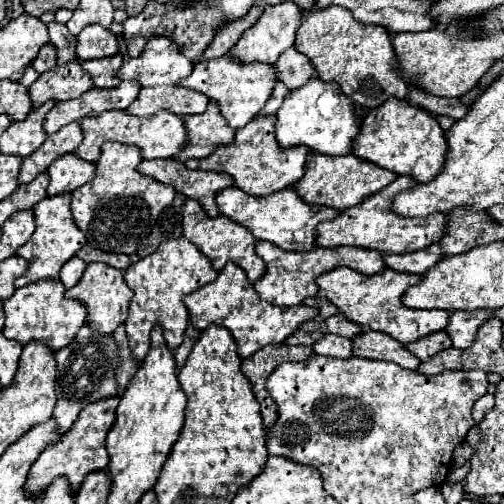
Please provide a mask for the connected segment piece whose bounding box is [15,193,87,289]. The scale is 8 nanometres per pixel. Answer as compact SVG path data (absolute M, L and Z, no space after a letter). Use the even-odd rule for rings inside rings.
M63 193L57 197L47 197L41 203L37 203L33 207L33 215L35 215L35 233L31 235L31 239L17 249L17 255L29 261L29 269L15 279L15 287L23 287L41 279L59 279L59 271L61 267L87 243L85 235L75 227L73 215L71 215L71 195Z

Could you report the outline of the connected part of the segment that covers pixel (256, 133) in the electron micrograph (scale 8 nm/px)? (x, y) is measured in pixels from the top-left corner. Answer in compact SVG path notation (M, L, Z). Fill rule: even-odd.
M269 115L269 117L255 117L243 129L235 131L233 143L221 145L209 157L191 159L185 165L191 169L223 171L223 173L231 175L233 185L239 187L241 191L255 195L255 197L267 197L271 193L277 193L279 189L291 187L291 183L297 183L301 179L307 153L309 153L307 147L281 149L275 139L275 117Z

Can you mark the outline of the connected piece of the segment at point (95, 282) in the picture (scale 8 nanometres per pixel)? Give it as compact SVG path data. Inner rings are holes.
M89 263L81 281L75 287L71 287L69 291L65 291L65 295L69 299L81 301L87 307L87 325L89 327L93 327L95 331L99 331L103 335L113 335L115 329L121 323L125 323L125 319L127 319L129 301L133 297L133 291L123 281L123 271L103 265L103 263Z

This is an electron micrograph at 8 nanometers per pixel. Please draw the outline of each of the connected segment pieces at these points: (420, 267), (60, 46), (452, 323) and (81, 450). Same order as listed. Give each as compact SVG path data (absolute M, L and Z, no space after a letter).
M433 243L427 249L413 251L413 253L399 253L399 255L383 255L385 267L399 271L399 273L411 273L411 275L423 275L429 267L433 267L443 257L439 243Z
M53 21L47 25L53 47L57 49L57 65L67 65L69 61L79 61L75 55L75 37L67 31L65 25Z
M453 311L445 331L453 341L453 347L465 349L471 347L481 323L483 319L479 319L479 311Z
M107 397L101 399L97 403L91 403L89 407L85 407L77 421L73 423L73 427L63 433L59 437L59 441L55 445L51 445L51 449L45 449L39 459L33 463L31 471L29 471L29 479L25 483L25 493L31 495L33 499L39 499L45 489L57 479L57 477L65 477L69 481L69 487L73 493L77 493L77 489L81 487L83 479L93 473L93 471L103 471L107 469L109 463L109 455L105 449L105 437L109 433L109 429L115 423L115 411L119 405L119 397Z

